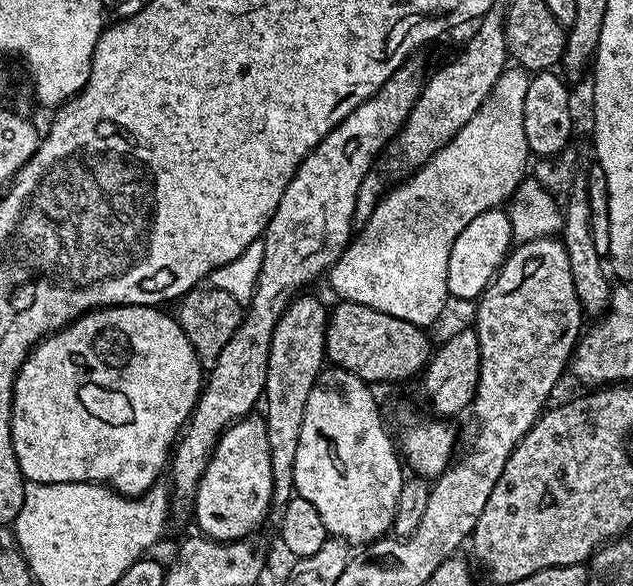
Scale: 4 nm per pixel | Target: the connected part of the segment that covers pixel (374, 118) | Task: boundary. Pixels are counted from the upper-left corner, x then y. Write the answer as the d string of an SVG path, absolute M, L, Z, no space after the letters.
M406 61L403 66L398 69L397 72L385 82L379 90L374 93L370 99L363 101L363 105L359 105L350 115L346 117L344 121L339 124L335 129L331 129L327 133L327 137L323 137L323 141L319 141L317 148L310 153L305 160L299 165L299 169L291 177L291 181L287 185L287 189L283 189L283 197L279 197L279 205L275 209L273 216L269 218L269 223L265 227L265 234L260 240L263 245L263 269L259 273L259 281L257 282L257 288L255 293L251 297L251 301L244 308L241 324L239 329L235 329L235 333L231 337L231 341L227 341L227 345L223 345L223 353L219 353L216 363L212 364L208 368L207 378L203 383L203 390L201 393L200 399L198 399L195 409L193 410L192 415L189 416L188 423L185 424L175 446L171 456L171 464L167 469L167 480L169 479L168 486L171 488L171 511L174 516L177 515L186 515L186 517L192 516L193 513L193 502L197 496L197 486L199 481L203 477L203 473L207 469L209 464L209 458L213 455L213 450L215 445L219 441L219 437L226 431L232 423L244 419L246 415L250 414L254 410L253 407L262 402L263 396L265 394L265 382L267 381L267 367L268 367L268 354L271 350L271 337L275 331L276 322L279 321L281 315L284 313L286 307L290 303L290 300L294 298L302 289L308 288L305 287L308 285L312 279L317 279L326 274L329 268L337 264L337 259L345 252L346 247L349 246L351 240L354 238L355 232L353 230L353 214L355 213L355 197L359 197L359 185L363 185L363 177L367 177L374 170L373 167L373 158L384 149L385 146L390 146L391 140L396 136L397 132L400 131L401 126L405 123L405 118L411 113L411 109L415 105L415 101L419 96L421 96L421 88L423 86L423 74L421 75L421 67L414 61Z

